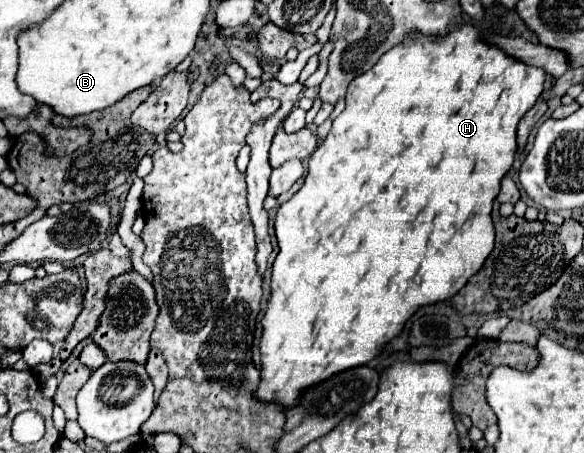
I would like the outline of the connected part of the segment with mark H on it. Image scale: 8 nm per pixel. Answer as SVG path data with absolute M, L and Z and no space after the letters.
M463 25L461 29L453 29L449 37L439 41L431 41L429 37L413 37L405 45L397 45L381 57L381 61L361 77L355 77L347 89L347 105L343 113L333 121L333 127L321 147L309 157L309 173L305 177L303 187L279 207L275 221L277 221L277 241L279 241L279 255L273 263L271 271L271 297L267 301L267 309L263 315L263 335L261 335L261 383L253 391L253 397L267 403L281 403L283 407L295 405L297 397L311 385L323 383L329 377L367 365L375 359L387 341L399 337L407 319L421 307L443 303L451 299L471 275L475 275L481 265L485 263L487 255L493 251L495 231L491 221L491 207L499 193L499 183L503 175L511 169L513 157L517 151L517 123L527 113L533 103L539 99L543 91L545 71L539 67L525 65L513 57L507 57L495 45L489 45L481 39L481 31L473 25Z

